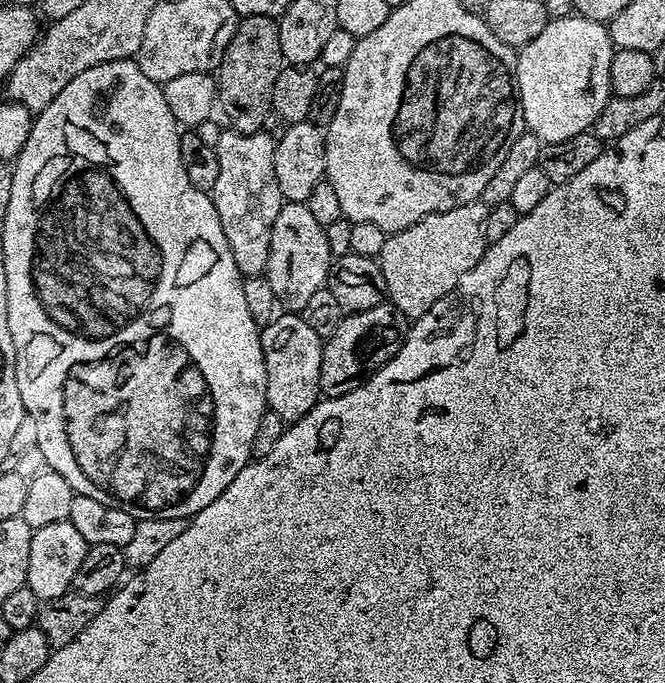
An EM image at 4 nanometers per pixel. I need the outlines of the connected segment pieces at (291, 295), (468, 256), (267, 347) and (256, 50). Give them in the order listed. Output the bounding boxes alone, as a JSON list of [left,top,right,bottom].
[[266,203,333,310],[378,200,489,318],[260,314,324,422],[217,16,285,134]]

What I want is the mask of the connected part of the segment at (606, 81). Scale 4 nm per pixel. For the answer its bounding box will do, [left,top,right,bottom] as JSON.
[516,14,613,144]

